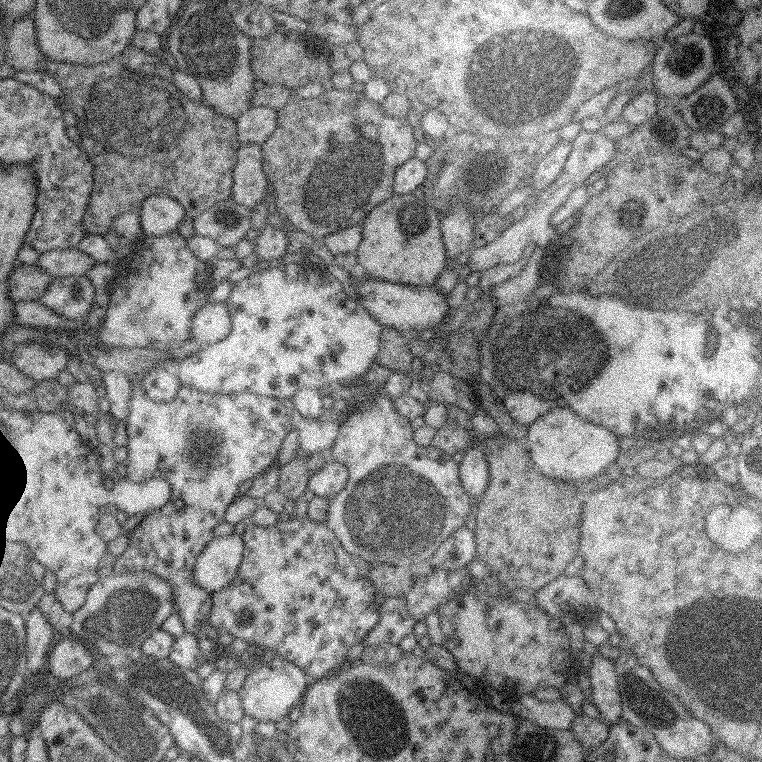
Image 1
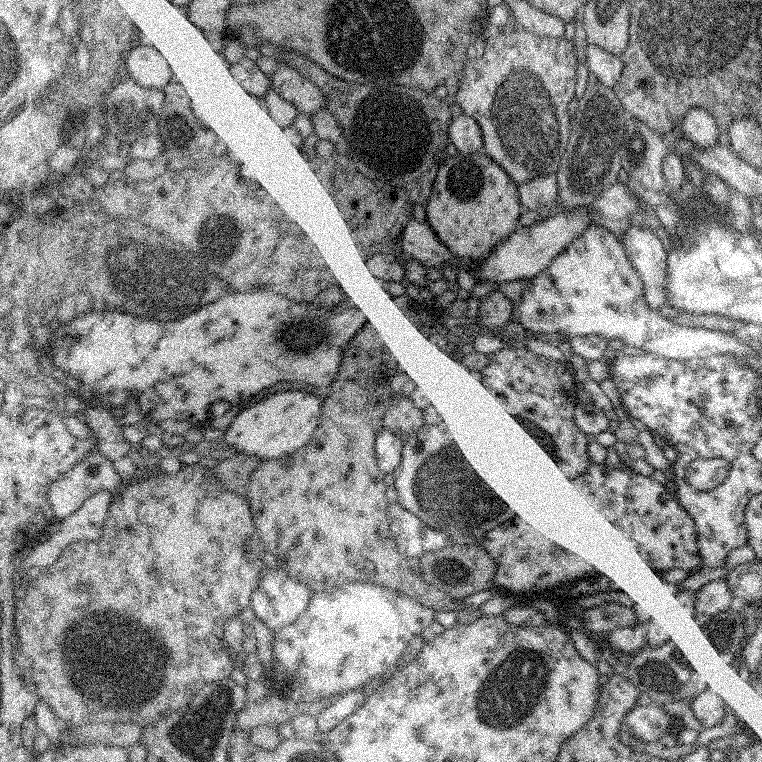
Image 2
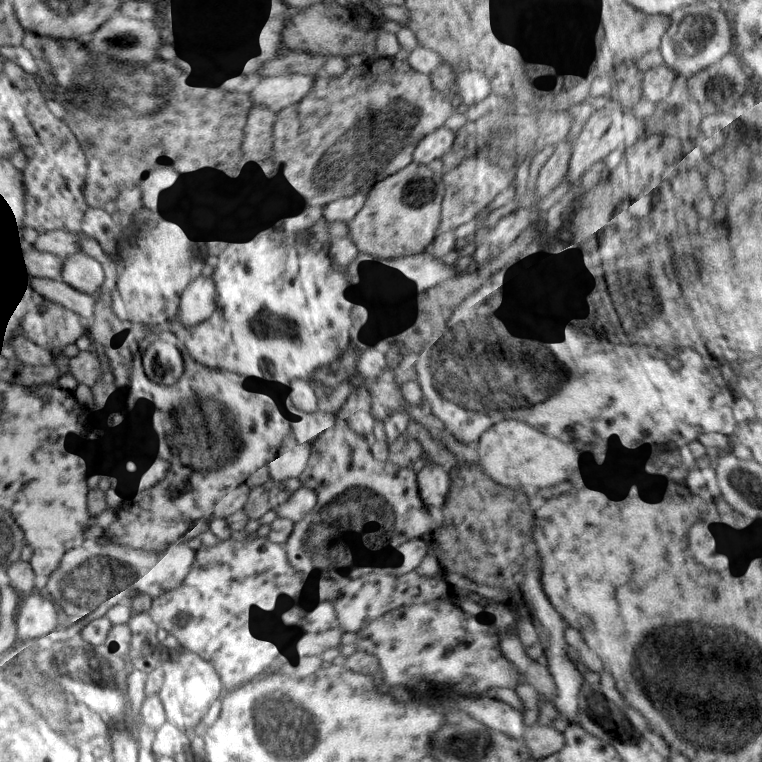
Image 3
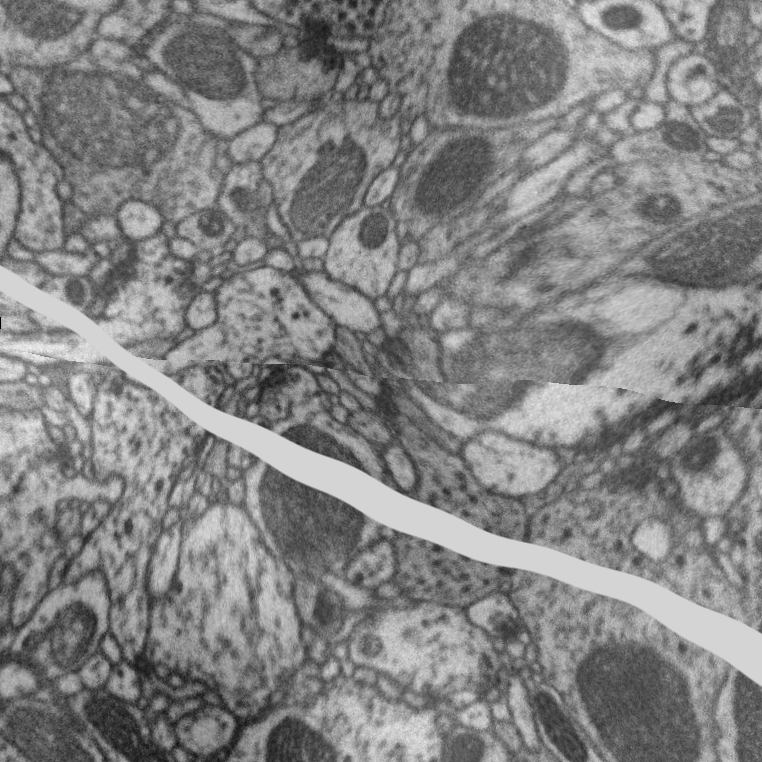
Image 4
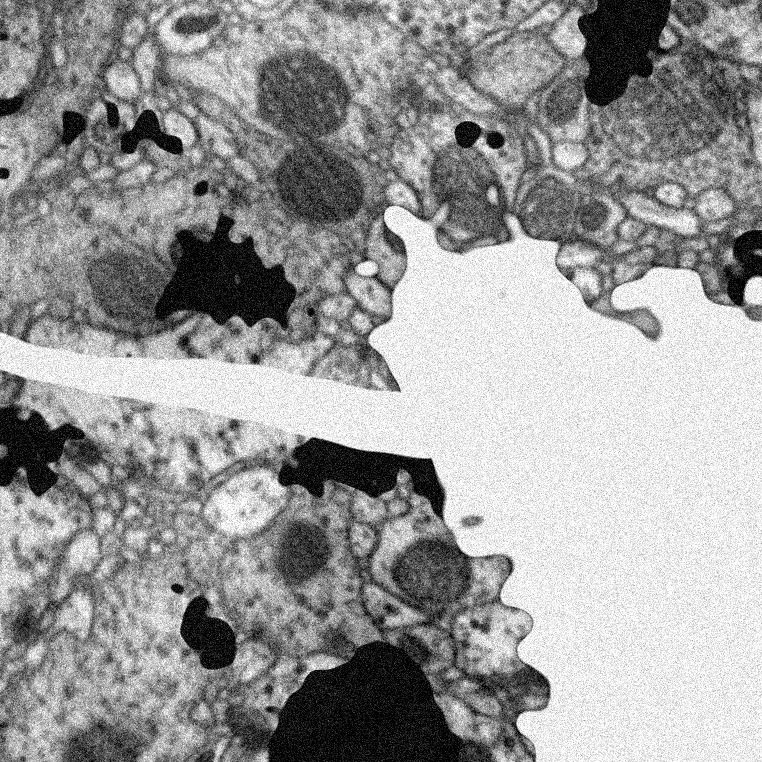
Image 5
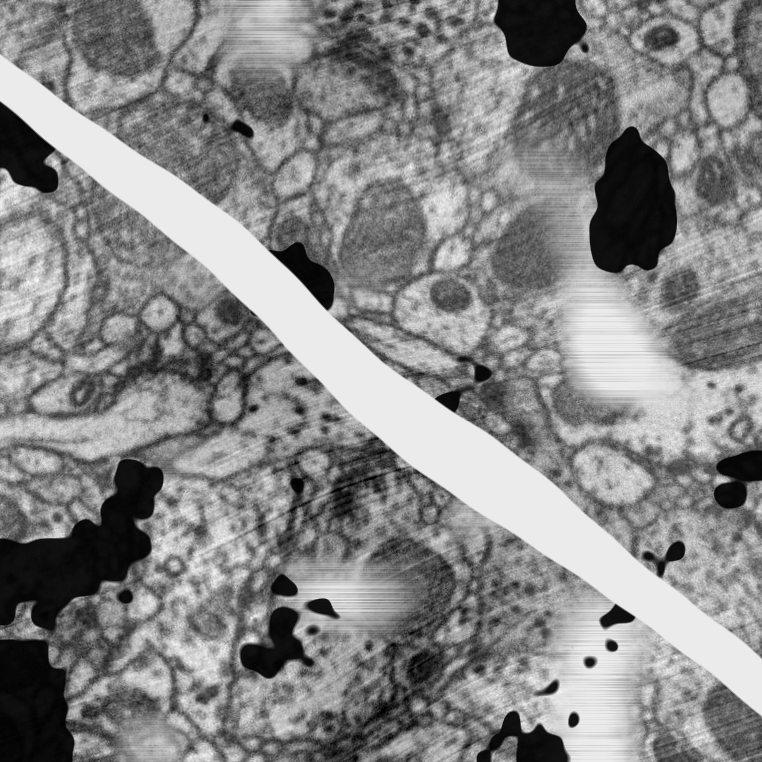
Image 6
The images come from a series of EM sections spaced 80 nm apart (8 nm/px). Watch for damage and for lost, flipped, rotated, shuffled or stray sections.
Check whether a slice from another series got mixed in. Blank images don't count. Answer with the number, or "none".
none

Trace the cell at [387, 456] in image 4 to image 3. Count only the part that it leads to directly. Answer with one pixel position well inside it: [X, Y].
[432, 484]

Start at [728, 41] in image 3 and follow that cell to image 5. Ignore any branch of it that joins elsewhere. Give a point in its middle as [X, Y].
[123, 81]

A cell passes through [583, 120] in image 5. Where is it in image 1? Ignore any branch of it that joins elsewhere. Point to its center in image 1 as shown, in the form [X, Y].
[202, 39]

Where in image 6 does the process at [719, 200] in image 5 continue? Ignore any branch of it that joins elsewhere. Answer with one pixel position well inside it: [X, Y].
[116, 328]

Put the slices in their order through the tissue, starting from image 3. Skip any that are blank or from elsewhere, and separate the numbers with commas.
3, 1, 4, 6, 2, 5

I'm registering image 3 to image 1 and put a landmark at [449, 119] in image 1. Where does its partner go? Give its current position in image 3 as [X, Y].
[487, 90]

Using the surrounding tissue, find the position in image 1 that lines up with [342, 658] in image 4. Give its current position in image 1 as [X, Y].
[416, 631]

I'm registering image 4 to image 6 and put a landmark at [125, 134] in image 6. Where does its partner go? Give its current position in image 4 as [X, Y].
[45, 94]

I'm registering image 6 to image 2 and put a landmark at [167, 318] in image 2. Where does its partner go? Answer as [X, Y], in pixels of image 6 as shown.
[713, 366]

